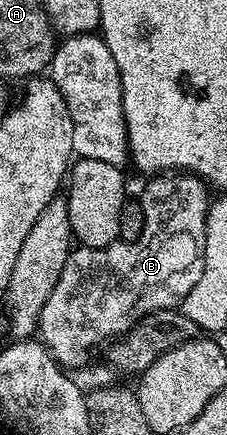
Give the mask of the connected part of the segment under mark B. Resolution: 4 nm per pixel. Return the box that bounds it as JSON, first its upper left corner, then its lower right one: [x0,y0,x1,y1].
[37,172,211,369]

